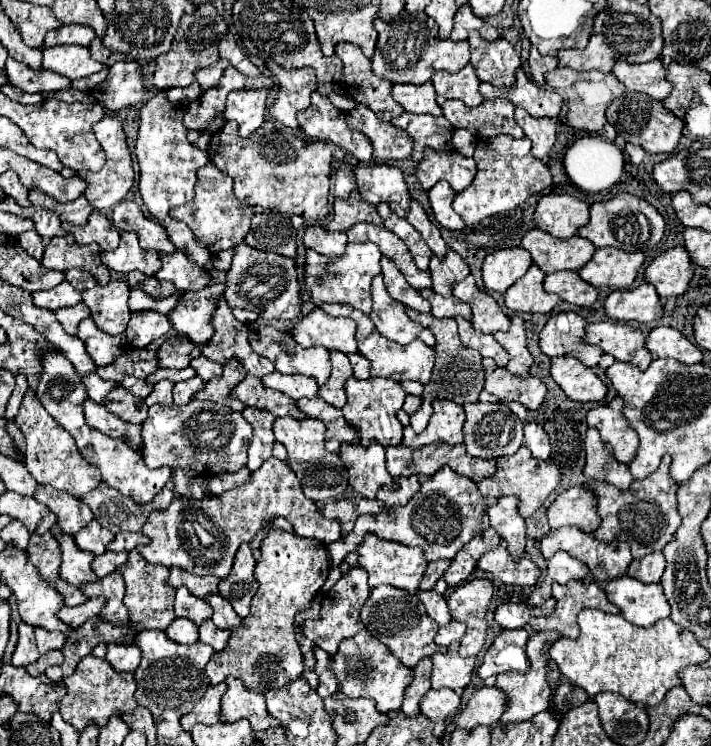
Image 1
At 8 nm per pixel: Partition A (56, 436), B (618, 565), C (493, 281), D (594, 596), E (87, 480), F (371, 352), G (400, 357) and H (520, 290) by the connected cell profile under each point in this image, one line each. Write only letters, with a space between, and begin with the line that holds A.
A E
B
C
D
F G
H

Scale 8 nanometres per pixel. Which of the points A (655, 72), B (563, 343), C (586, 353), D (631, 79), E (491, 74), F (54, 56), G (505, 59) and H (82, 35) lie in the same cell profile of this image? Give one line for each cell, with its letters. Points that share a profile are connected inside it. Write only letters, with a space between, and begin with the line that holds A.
A D
B C
E G
F
H

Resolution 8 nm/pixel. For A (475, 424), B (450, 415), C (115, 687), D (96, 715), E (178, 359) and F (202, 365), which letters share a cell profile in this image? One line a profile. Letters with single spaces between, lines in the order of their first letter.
A
B
C D
E
F

